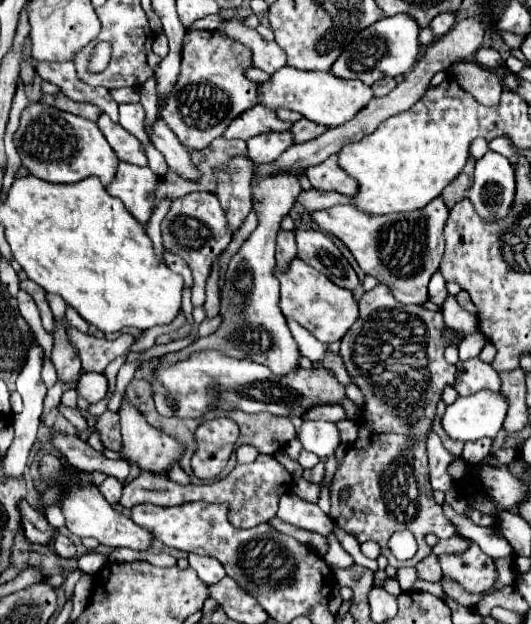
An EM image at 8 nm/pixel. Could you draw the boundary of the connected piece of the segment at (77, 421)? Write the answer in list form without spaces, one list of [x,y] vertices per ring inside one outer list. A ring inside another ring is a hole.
[[[59,404],[57,410],[59,410],[75,428],[79,428],[79,430],[87,430],[87,428],[89,428],[89,426],[87,426],[87,420],[81,416],[81,412],[79,412],[77,408],[67,408],[67,406]]]

